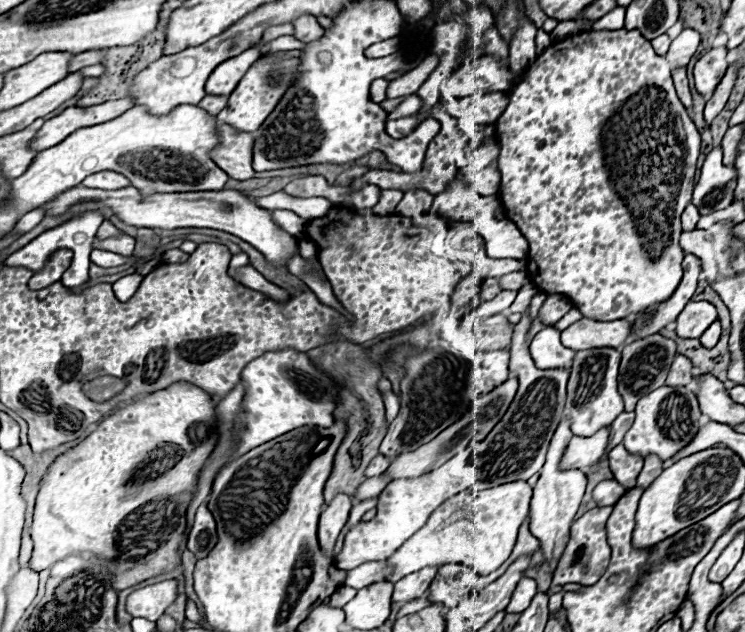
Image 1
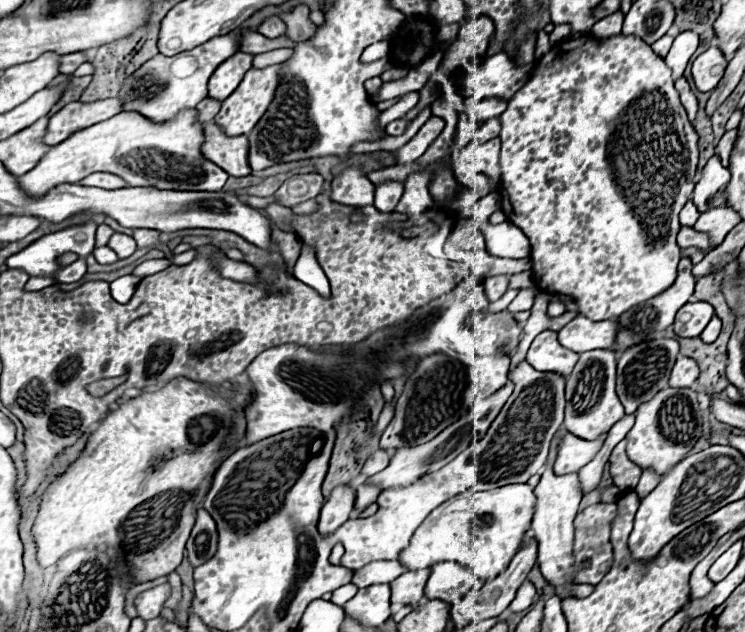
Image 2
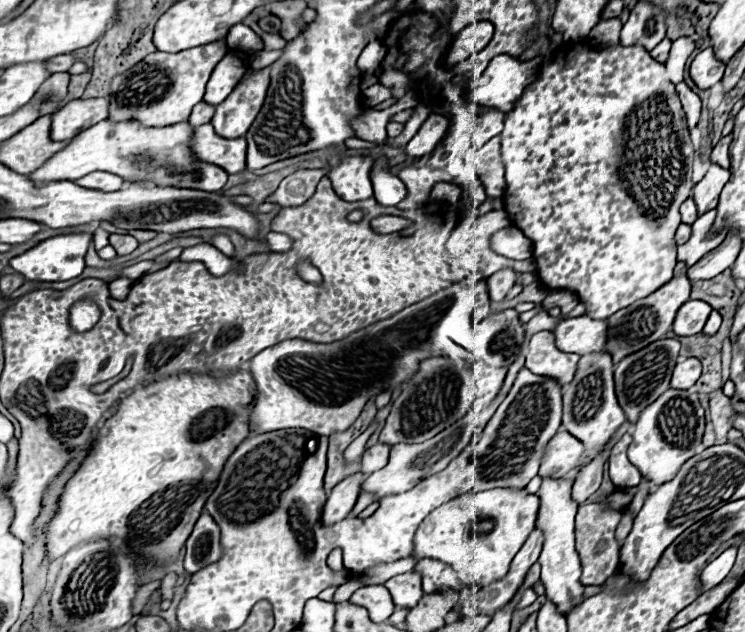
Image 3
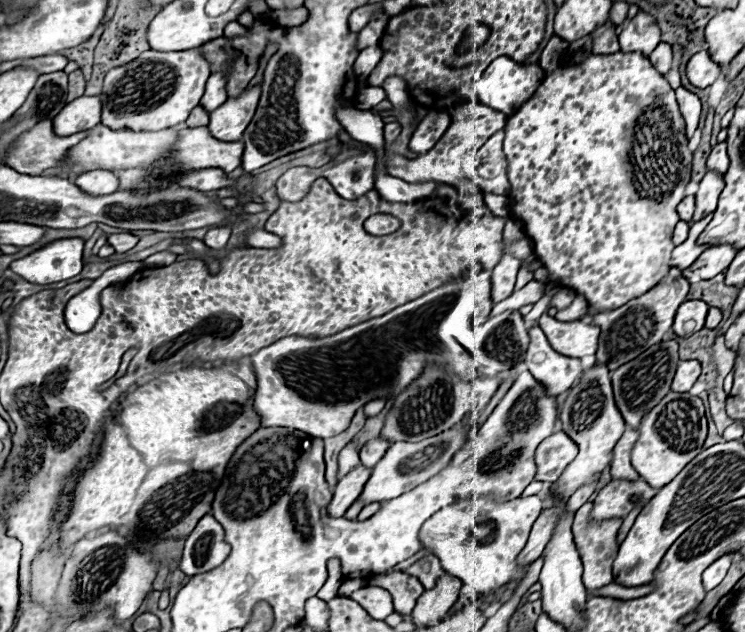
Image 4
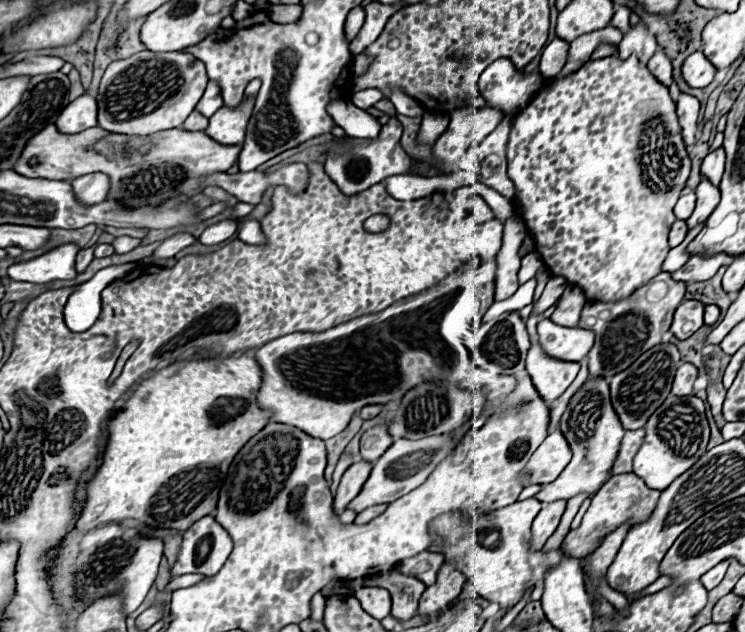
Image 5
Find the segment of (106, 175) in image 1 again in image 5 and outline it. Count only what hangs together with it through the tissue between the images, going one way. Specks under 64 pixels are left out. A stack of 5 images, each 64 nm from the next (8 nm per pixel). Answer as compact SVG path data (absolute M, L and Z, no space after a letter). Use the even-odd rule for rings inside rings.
M102 172L94 174L84 174L72 180L72 188L76 192L76 198L84 204L96 204L104 200L110 192L110 178L104 176Z

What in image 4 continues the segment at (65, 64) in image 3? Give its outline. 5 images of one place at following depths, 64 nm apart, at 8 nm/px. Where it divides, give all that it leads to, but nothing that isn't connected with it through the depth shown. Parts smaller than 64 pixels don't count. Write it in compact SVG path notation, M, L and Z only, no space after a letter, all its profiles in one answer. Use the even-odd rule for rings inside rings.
M42 56L42 58L32 58L32 60L26 60L24 66L30 66L34 70L38 70L40 74L50 74L50 72L60 72L66 68L70 60L66 60L66 56Z

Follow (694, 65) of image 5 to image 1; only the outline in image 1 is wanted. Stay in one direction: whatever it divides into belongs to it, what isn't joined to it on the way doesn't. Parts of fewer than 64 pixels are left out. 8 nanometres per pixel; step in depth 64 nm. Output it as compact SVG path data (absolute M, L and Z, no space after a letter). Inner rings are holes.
M712 48L708 54L704 54L696 62L694 82L696 82L696 90L700 94L710 94L716 90L716 84L720 84L724 72L728 68L726 54L728 54L726 48Z

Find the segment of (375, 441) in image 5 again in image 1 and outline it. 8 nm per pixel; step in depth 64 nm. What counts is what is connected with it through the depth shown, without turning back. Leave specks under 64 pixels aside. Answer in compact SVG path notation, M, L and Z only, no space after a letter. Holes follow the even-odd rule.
M378 454L378 456L370 462L370 466L366 468L366 476L368 476L368 478L372 478L372 476L380 476L380 474L384 474L384 472L388 470L388 466L390 466L390 460L388 460L386 456Z

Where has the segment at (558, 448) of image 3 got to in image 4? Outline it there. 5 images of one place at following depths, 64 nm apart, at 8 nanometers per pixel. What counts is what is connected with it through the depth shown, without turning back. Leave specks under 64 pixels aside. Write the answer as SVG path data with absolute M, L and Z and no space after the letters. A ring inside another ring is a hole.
M558 430L548 436L548 440L544 440L536 450L536 480L556 482L564 468L576 458L576 452L576 442L566 432Z

